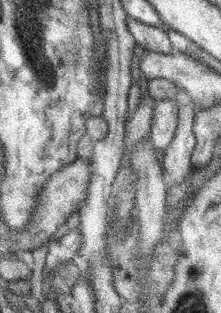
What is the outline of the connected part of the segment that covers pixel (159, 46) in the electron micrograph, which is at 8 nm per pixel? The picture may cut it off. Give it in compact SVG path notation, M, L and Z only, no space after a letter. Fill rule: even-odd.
M129 17L129 30L132 32L136 43L141 45L145 50L161 52L162 54L177 52L172 47L170 38L168 38L168 27L150 26L149 24Z

